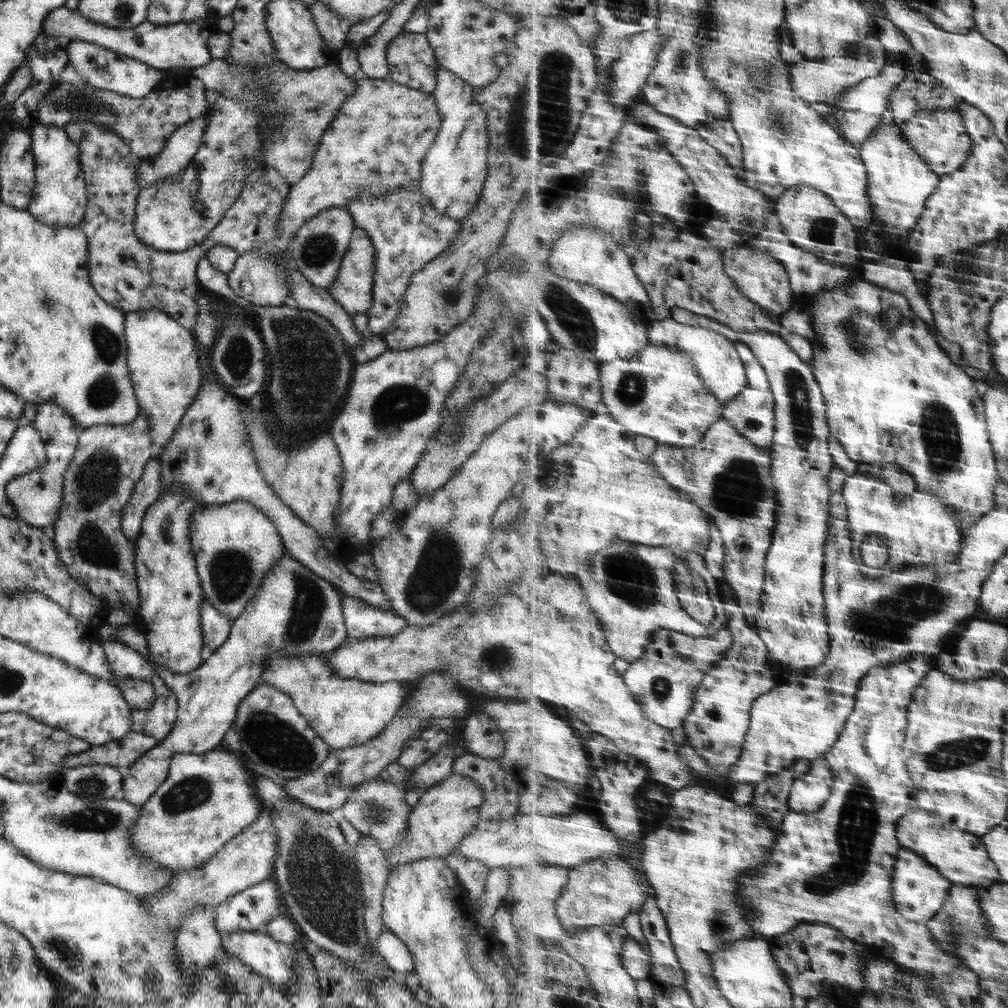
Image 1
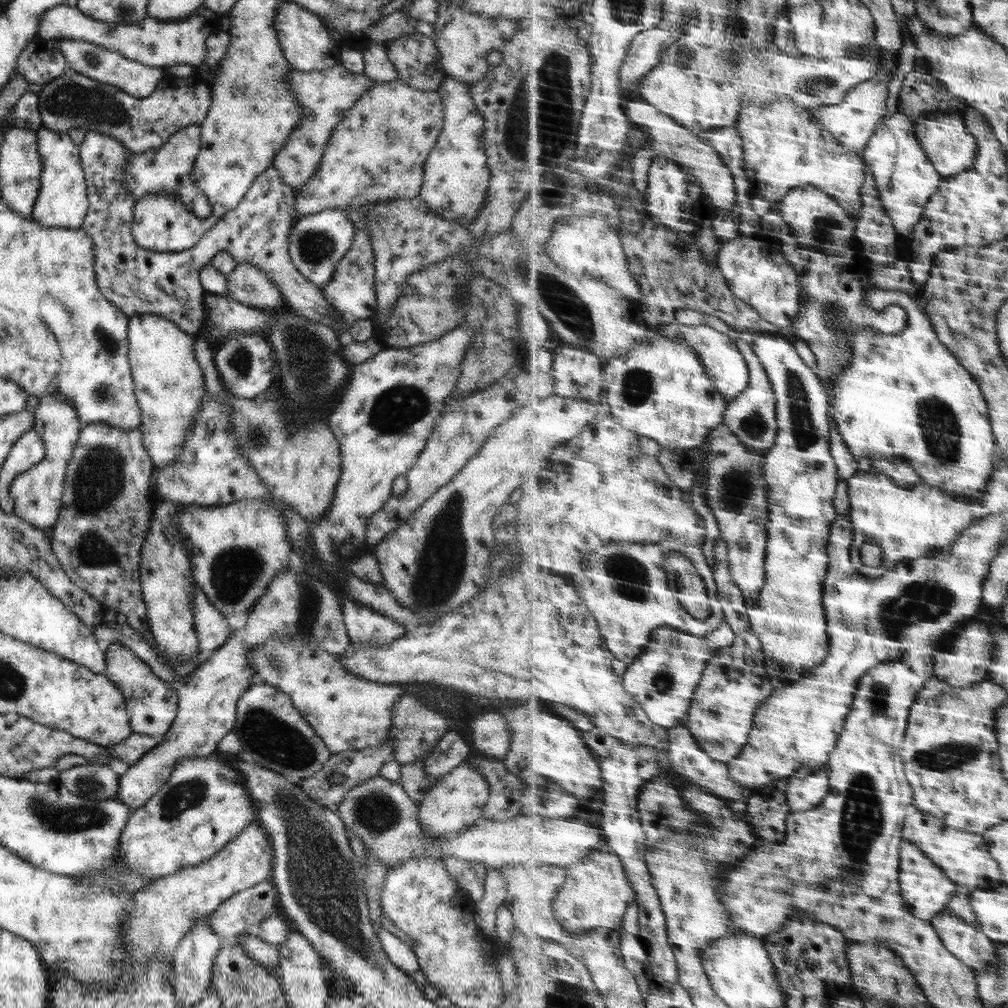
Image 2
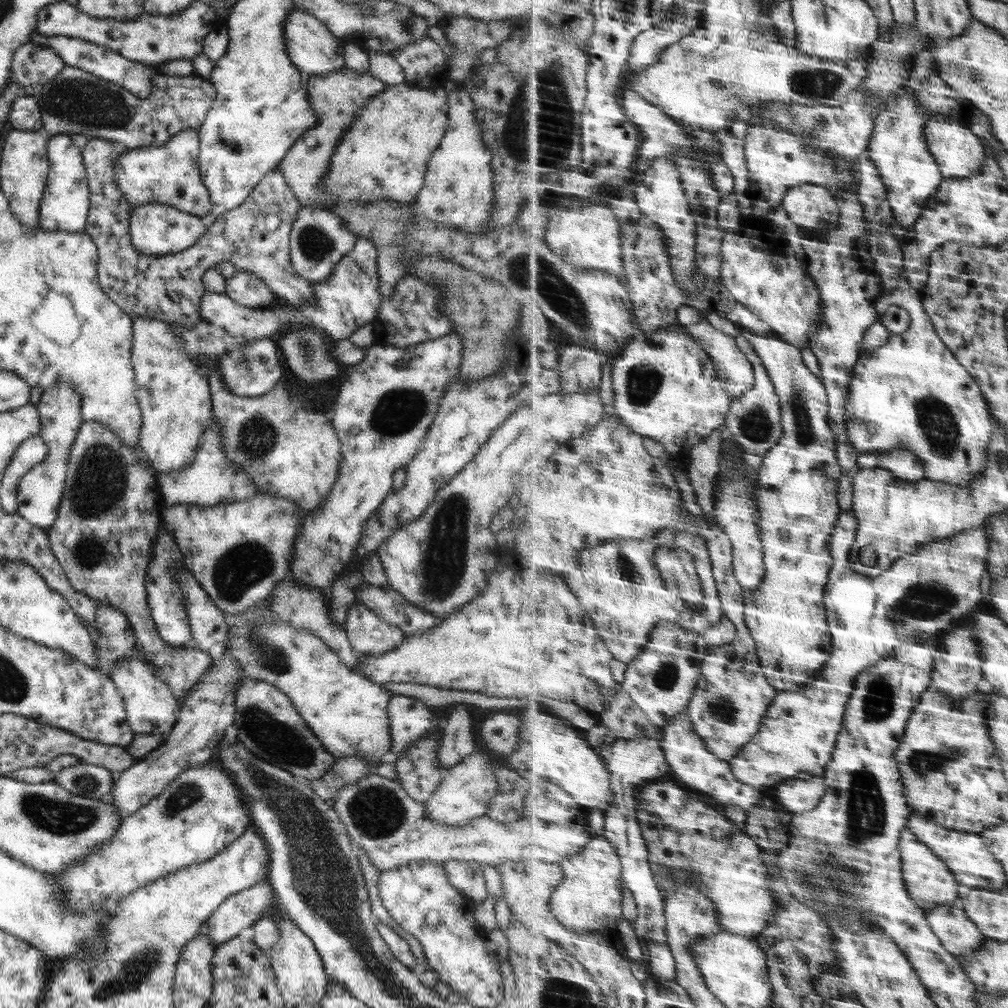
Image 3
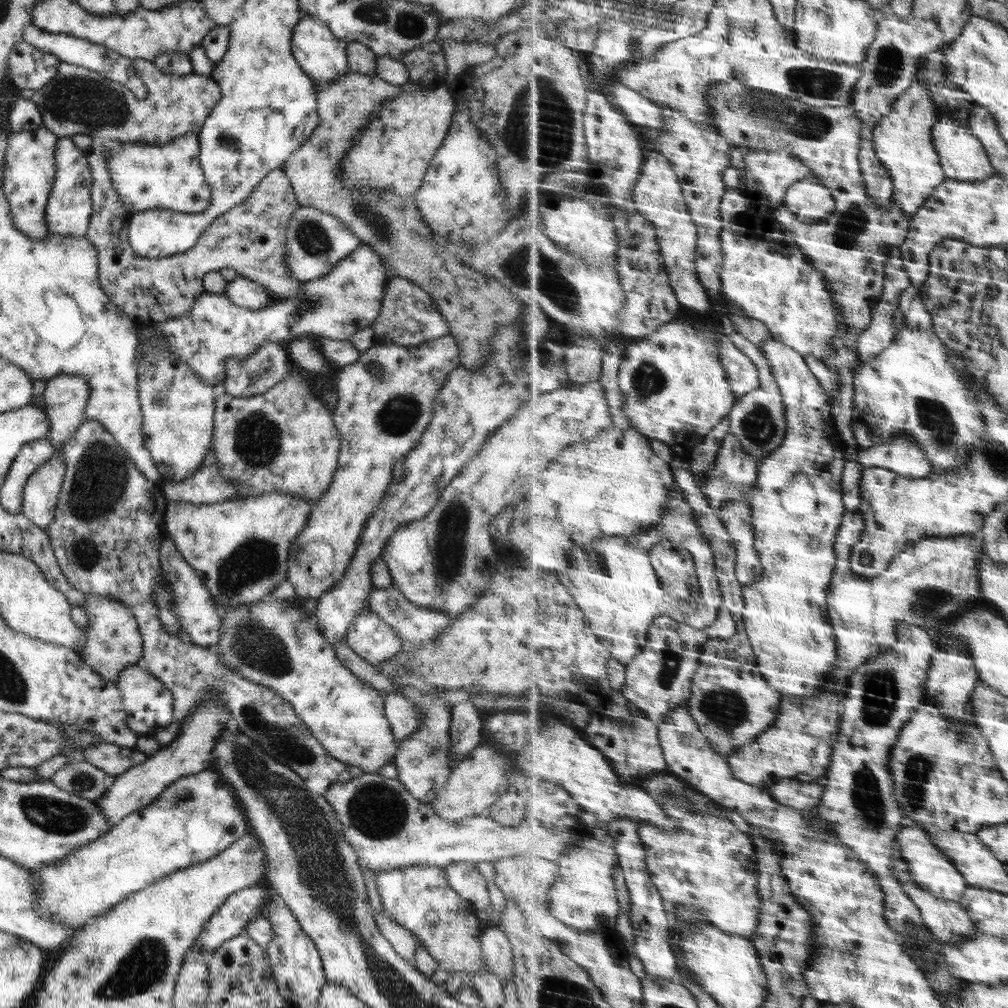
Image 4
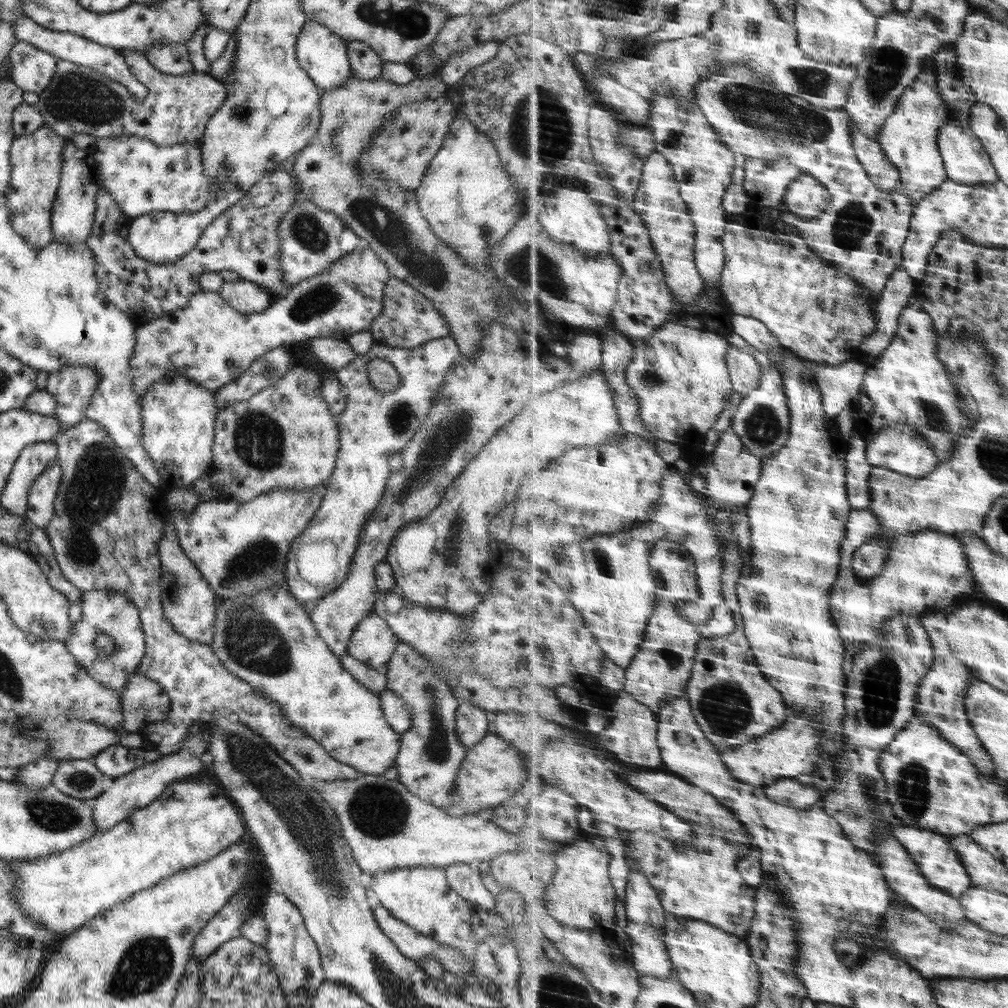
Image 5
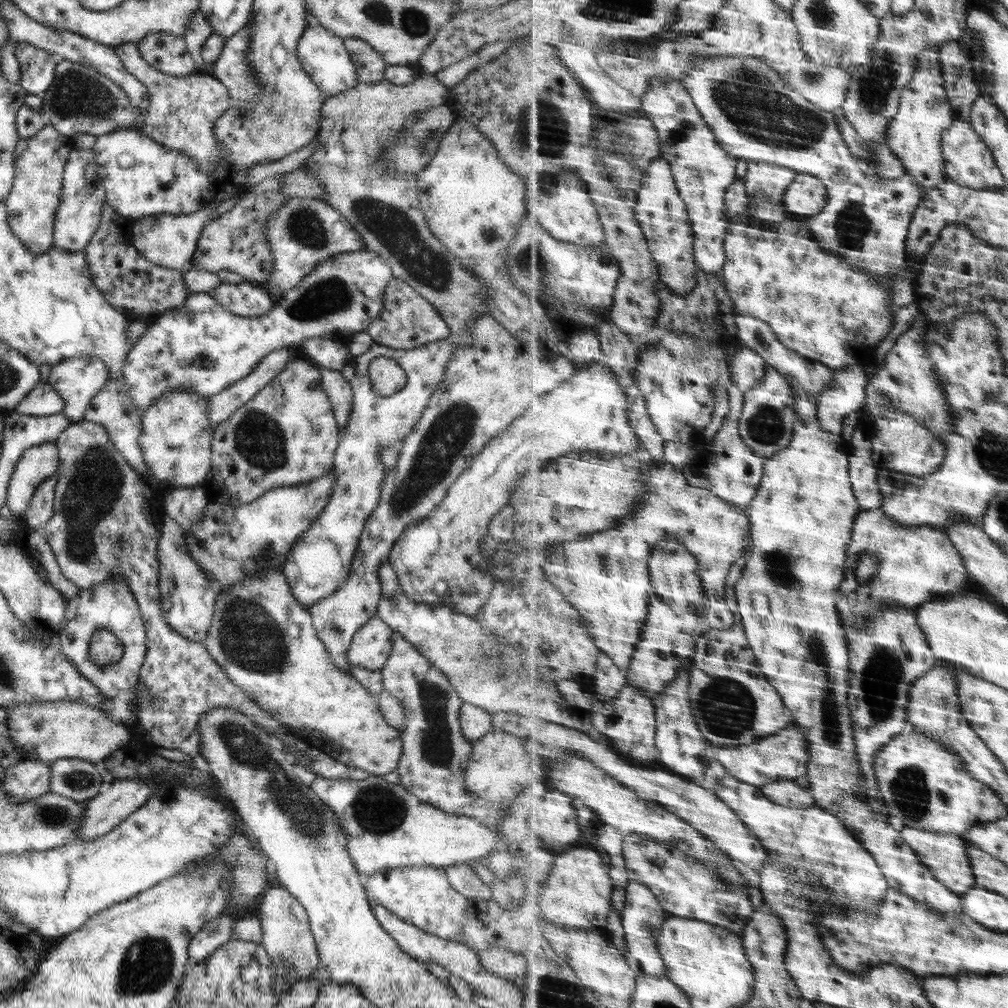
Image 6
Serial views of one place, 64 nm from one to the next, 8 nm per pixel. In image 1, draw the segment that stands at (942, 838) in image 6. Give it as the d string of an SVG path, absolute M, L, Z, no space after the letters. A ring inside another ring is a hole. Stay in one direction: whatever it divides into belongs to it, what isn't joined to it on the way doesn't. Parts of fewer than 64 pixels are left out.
M902 849L893 873L895 876L892 880L893 900L901 915L912 922L926 923L933 920L937 912L944 907L953 882L925 859L915 856L915 852L909 849Z

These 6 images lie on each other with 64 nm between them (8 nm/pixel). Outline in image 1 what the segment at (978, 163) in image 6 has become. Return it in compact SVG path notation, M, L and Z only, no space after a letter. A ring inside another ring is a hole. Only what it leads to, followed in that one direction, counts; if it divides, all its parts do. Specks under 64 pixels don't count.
M959 109L920 110L913 118L900 123L906 141L925 159L939 176L957 172L972 155L973 141L968 135Z

